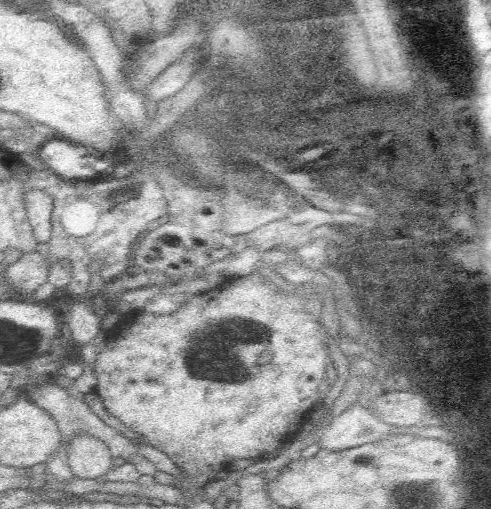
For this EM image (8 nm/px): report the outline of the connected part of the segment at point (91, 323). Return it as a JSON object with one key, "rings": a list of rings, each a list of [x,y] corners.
{"rings":[[[77,299],[77,305],[73,305],[71,313],[69,313],[69,323],[67,329],[69,335],[73,337],[75,343],[85,345],[89,341],[93,341],[97,337],[97,333],[104,331],[102,319],[95,313],[95,305],[91,305],[91,301],[81,303],[83,299]]]}

